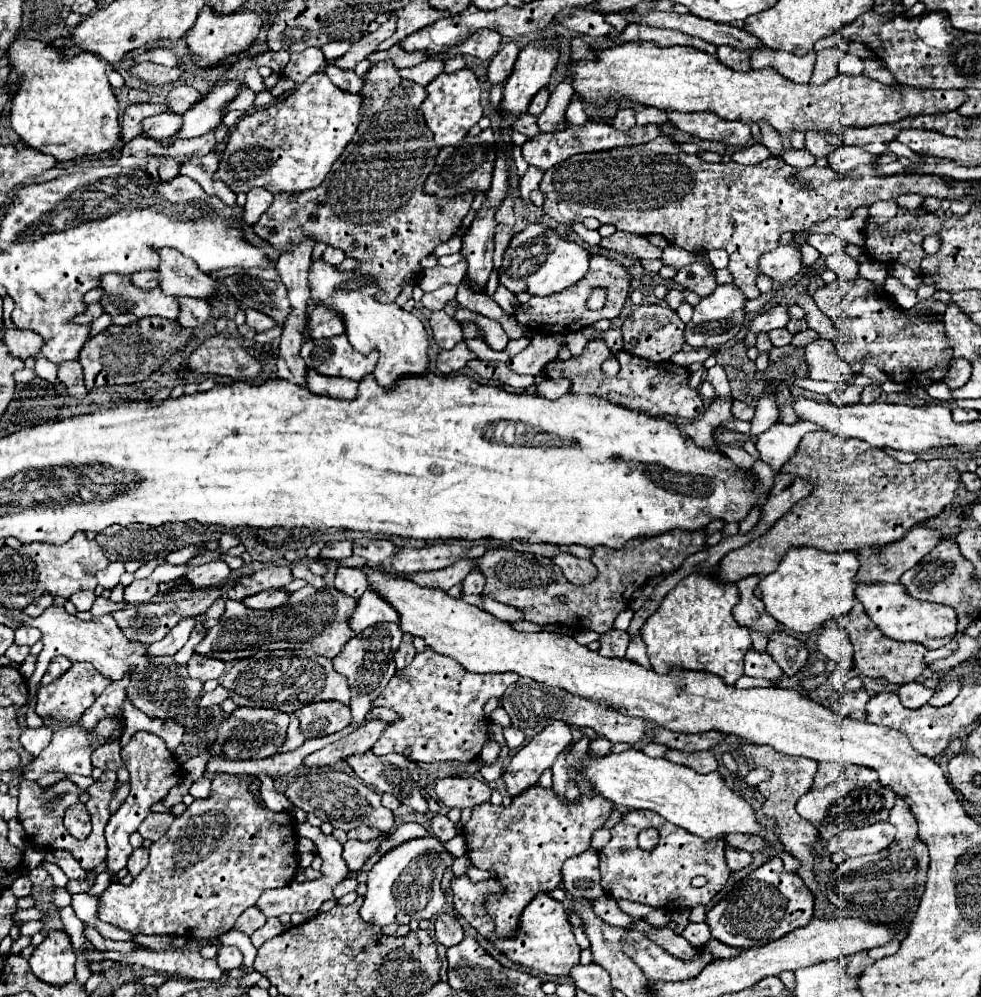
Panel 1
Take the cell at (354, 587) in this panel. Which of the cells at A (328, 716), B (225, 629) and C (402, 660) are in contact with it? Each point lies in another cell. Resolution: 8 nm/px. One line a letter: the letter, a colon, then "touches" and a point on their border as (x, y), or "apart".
A: apart
B: touches (344, 593)
C: apart

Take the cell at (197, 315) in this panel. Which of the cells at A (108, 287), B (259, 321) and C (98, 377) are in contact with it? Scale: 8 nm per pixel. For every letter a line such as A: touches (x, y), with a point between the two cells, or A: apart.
A: touches (179, 307)
B: apart
C: touches (182, 325)

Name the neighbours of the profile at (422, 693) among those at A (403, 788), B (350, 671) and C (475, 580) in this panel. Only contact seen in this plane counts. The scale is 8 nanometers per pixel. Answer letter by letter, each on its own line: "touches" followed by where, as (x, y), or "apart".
A: touches (385, 754)
B: touches (383, 690)
C: apart

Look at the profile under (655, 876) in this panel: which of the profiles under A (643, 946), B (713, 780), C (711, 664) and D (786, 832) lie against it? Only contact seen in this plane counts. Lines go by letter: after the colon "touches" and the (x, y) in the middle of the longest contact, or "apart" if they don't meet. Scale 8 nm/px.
A: apart
B: touches (674, 824)
C: apart
D: apart

